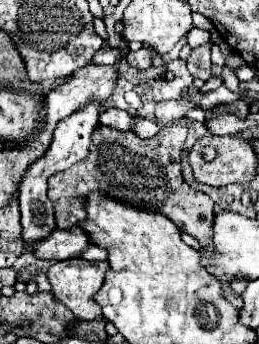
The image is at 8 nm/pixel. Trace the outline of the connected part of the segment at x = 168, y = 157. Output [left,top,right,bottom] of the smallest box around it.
[49,123,215,247]

